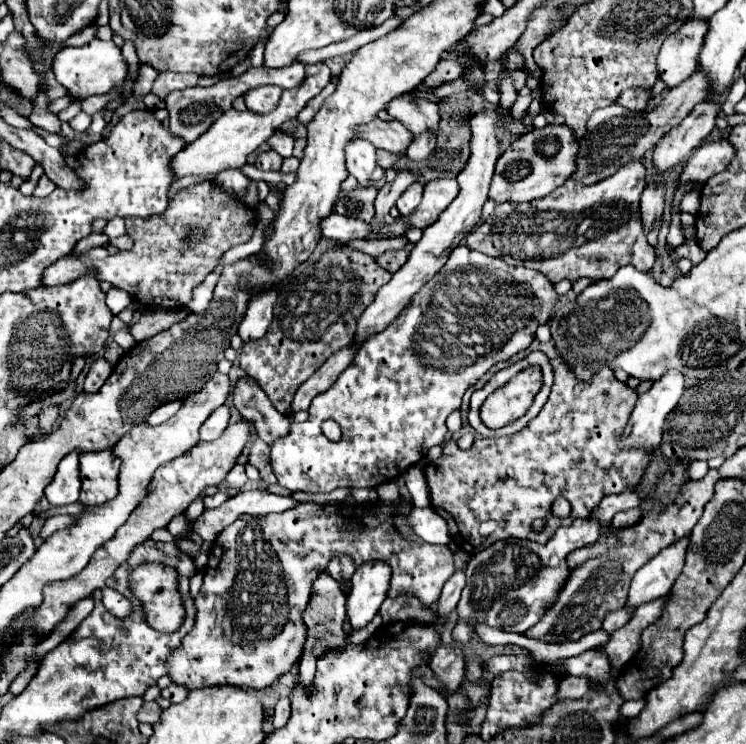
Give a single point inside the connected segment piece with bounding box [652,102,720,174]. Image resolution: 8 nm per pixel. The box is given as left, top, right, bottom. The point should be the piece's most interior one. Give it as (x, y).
(679, 143)

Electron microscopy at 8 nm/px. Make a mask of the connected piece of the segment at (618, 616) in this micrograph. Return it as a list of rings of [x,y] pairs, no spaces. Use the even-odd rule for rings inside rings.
[[[622,608],[620,612],[610,612],[606,618],[604,618],[604,624],[602,624],[602,630],[606,632],[614,632],[616,628],[624,626],[632,616],[632,610],[630,608]]]

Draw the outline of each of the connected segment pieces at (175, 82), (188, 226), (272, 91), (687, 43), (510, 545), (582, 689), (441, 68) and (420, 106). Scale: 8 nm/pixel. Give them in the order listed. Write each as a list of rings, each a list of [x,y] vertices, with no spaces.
[[[160,72],[154,86],[152,86],[152,94],[156,94],[158,98],[166,98],[170,92],[174,90],[184,90],[188,86],[196,86],[198,76],[196,74],[176,74],[176,72]]]
[[[212,180],[182,188],[168,204],[166,212],[148,218],[126,218],[126,234],[134,240],[134,248],[122,254],[106,254],[106,248],[92,248],[82,256],[64,256],[48,272],[44,286],[70,284],[80,276],[94,274],[112,286],[126,290],[144,306],[186,308],[194,288],[214,270],[218,258],[234,244],[244,244],[256,228],[256,210],[234,202]]]
[[[264,86],[264,88],[254,88],[246,92],[246,106],[254,114],[268,114],[276,108],[278,100],[282,96],[280,86]]]
[[[686,20],[686,24],[674,32],[672,36],[668,36],[658,52],[656,64],[658,64],[658,78],[664,82],[664,86],[670,90],[674,86],[678,86],[680,82],[684,82],[686,78],[690,78],[696,70],[696,52],[700,50],[700,40],[704,40],[704,24],[702,20]]]
[[[586,518],[586,520],[576,520],[576,524],[572,524],[570,528],[558,528],[546,544],[508,538],[508,540],[494,542],[486,550],[474,554],[470,558],[470,562],[466,564],[466,586],[464,586],[460,602],[456,606],[458,624],[452,630],[454,642],[462,648],[472,646],[472,638],[476,636],[476,624],[478,622],[484,622],[492,628],[500,628],[500,630],[506,630],[506,632],[520,632],[520,634],[526,632],[532,624],[536,624],[536,620],[540,620],[540,616],[546,612],[546,608],[556,602],[566,578],[570,576],[568,564],[566,564],[568,552],[574,552],[576,548],[596,540],[598,530],[600,530],[600,524]]]
[[[566,676],[562,682],[560,682],[560,686],[558,686],[560,690],[556,692],[556,700],[558,702],[564,702],[564,700],[568,700],[568,698],[580,698],[580,696],[584,696],[586,692],[588,692],[588,682],[584,680],[584,678],[576,678],[576,676]]]
[[[448,56],[444,60],[440,60],[440,64],[436,66],[436,70],[426,76],[426,84],[430,88],[440,86],[442,82],[450,82],[450,80],[458,80],[460,78],[460,64],[456,64],[456,56]]]
[[[404,94],[392,104],[388,104],[386,112],[400,120],[414,136],[432,132],[432,136],[440,136],[440,112],[438,104],[430,100],[412,100],[412,94]]]

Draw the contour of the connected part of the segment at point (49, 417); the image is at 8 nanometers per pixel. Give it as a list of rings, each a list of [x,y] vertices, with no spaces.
[[[56,404],[54,406],[42,406],[38,416],[40,416],[40,426],[38,426],[38,432],[32,436],[32,440],[36,440],[38,436],[44,436],[46,432],[52,432],[52,424],[58,416],[58,406]]]

